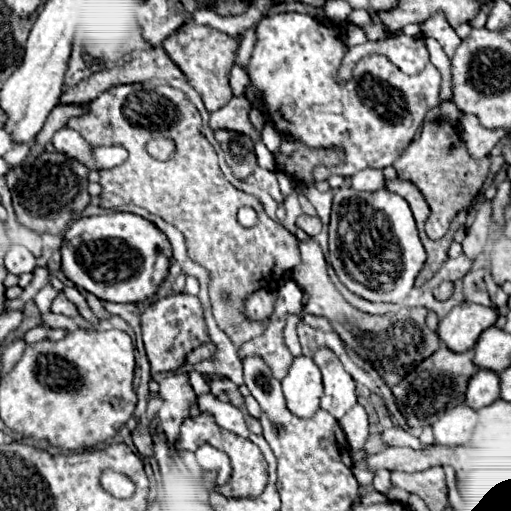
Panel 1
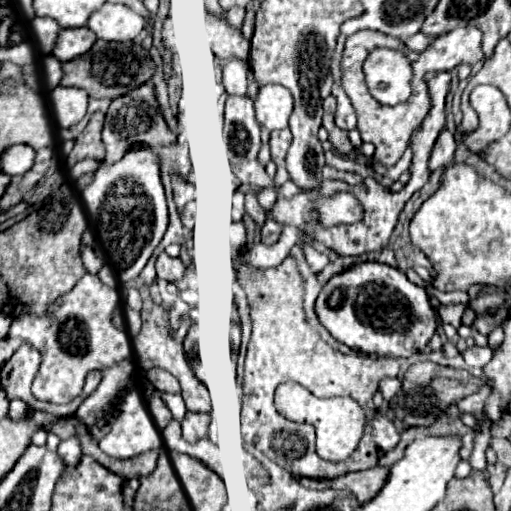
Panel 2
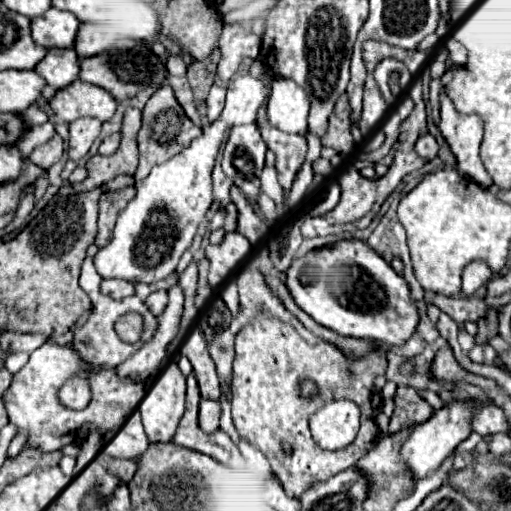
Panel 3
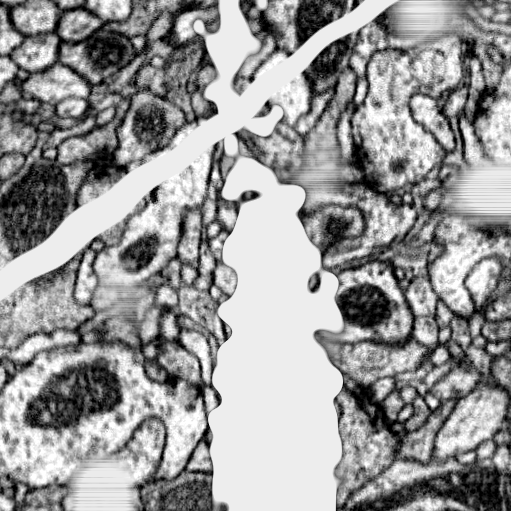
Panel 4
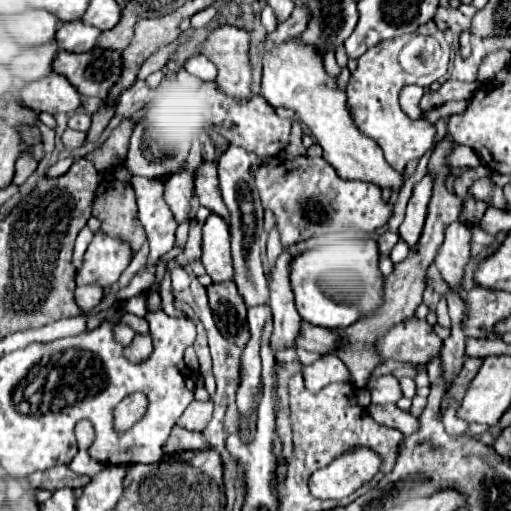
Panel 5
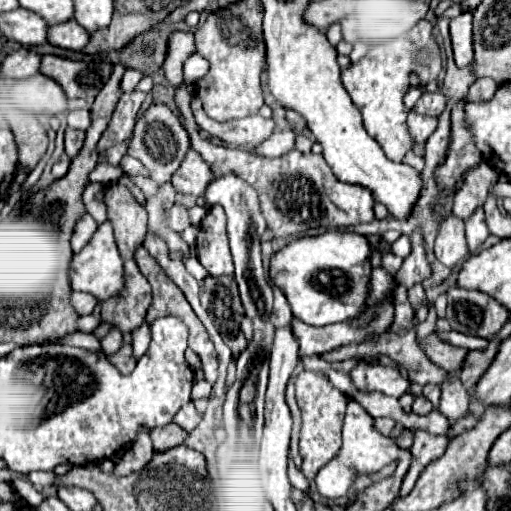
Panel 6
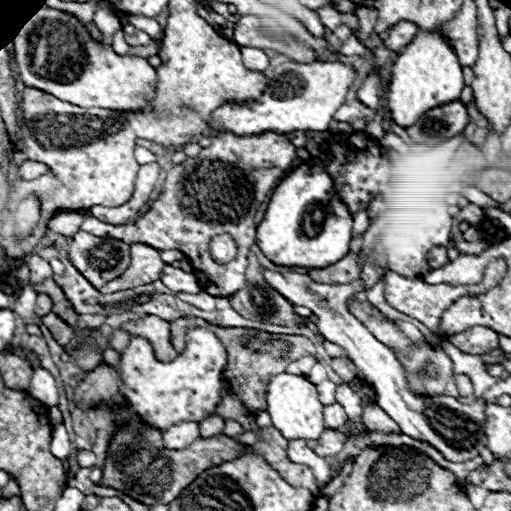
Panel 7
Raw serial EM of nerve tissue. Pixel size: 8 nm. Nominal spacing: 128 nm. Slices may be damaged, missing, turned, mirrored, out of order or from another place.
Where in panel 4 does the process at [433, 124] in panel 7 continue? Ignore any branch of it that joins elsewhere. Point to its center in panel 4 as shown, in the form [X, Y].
[510, 306]

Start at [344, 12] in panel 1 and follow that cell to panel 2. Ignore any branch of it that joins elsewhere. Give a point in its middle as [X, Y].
[69, 450]

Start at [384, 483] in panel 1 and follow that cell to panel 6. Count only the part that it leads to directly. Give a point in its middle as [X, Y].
[248, 132]

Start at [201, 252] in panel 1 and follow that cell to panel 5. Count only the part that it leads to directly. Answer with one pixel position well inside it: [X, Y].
[326, 425]

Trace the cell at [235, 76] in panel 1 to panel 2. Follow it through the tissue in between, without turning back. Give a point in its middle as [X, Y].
[175, 402]

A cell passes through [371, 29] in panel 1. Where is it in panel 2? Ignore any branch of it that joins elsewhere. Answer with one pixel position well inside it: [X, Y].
[46, 421]

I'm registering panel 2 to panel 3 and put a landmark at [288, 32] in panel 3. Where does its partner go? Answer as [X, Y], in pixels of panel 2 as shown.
[277, 27]

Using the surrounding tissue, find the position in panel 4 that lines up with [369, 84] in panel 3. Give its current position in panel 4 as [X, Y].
[365, 84]

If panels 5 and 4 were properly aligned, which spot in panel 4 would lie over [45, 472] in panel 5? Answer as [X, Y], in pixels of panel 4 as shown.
[62, 496]

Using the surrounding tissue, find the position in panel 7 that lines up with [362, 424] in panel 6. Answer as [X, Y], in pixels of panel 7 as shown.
[454, 277]

